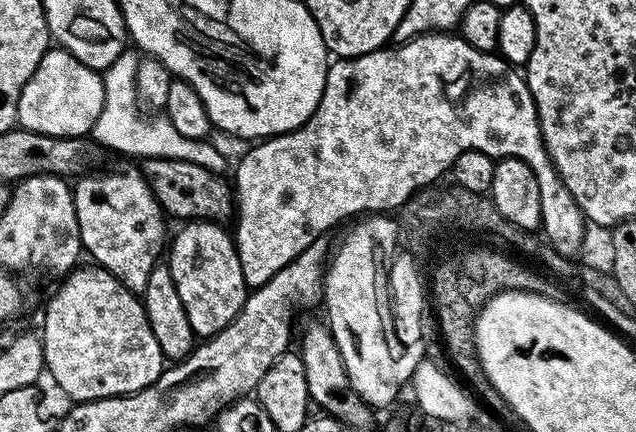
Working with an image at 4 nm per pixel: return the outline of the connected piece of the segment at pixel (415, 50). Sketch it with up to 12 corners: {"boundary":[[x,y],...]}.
{"boundary":[[432,32],[327,67],[232,175],[260,288],[460,154],[514,157],[549,247],[587,219],[526,77]]}

